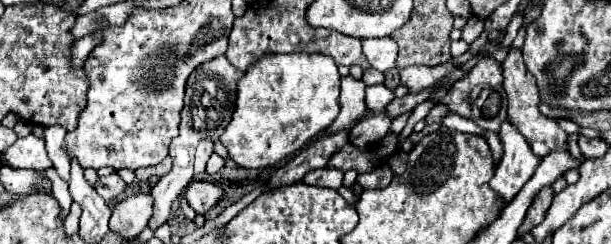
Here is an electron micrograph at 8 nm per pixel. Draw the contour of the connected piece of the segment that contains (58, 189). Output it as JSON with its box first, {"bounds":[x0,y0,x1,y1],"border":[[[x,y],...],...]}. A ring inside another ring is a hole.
{"bounds":[45,167,73,220],"border":[[[53,167],[45,170],[45,175],[52,182],[52,193],[58,201],[59,206],[61,206],[59,219],[65,220],[70,212],[70,207],[73,202],[73,199],[69,193],[68,183],[58,176],[56,170]]]}

